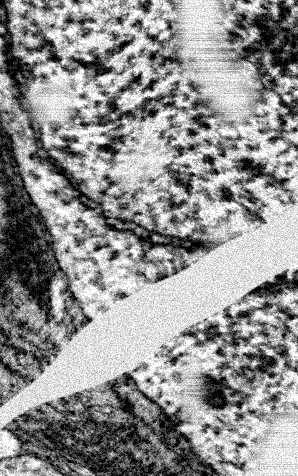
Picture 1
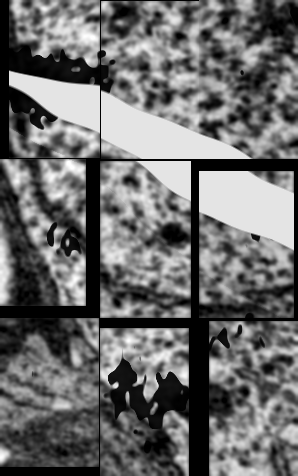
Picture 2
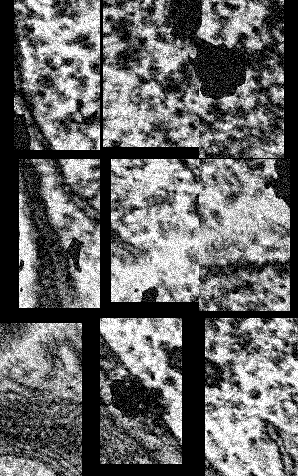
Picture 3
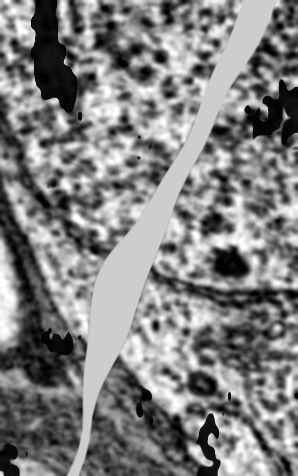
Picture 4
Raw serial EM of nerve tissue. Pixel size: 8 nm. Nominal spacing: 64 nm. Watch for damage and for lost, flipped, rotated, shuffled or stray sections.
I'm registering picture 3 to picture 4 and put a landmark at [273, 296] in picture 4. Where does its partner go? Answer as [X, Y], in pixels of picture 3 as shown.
[253, 275]

